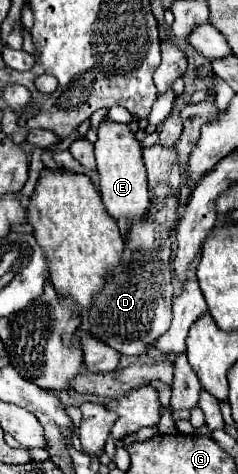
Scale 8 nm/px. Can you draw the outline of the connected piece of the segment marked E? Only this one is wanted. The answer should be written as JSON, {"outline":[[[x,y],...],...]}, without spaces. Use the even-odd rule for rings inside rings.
{"outline":[[[104,119],[98,127],[98,141],[94,143],[94,149],[96,149],[96,165],[100,173],[100,193],[106,211],[114,219],[126,217],[128,221],[144,215],[150,207],[148,179],[142,161],[142,147],[134,131],[130,131],[128,125],[120,125],[110,119]]]}

